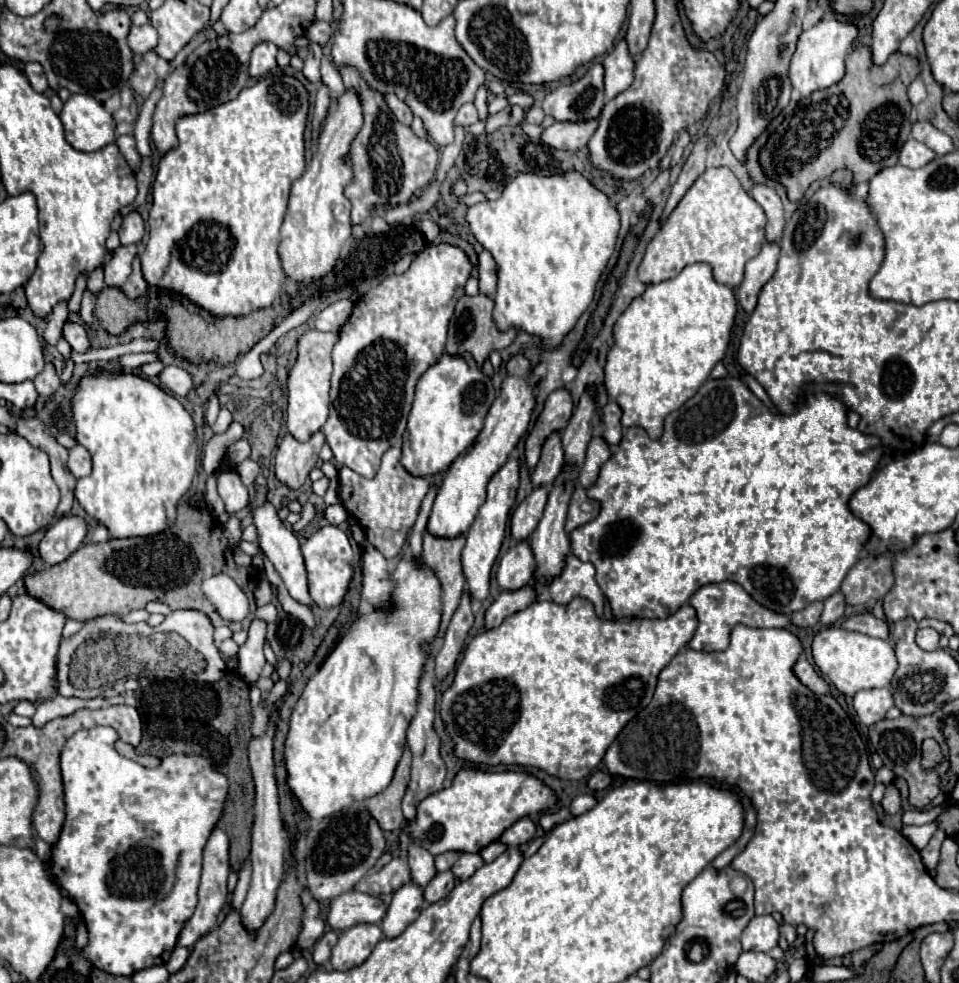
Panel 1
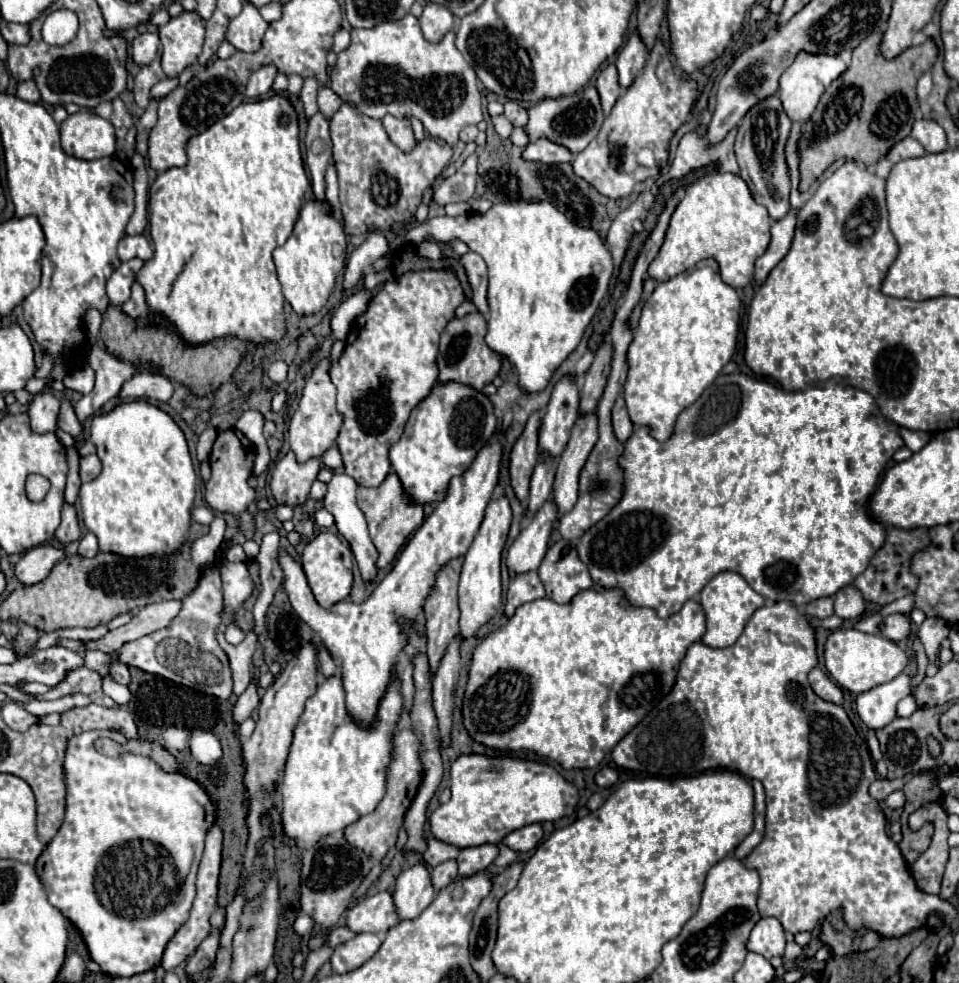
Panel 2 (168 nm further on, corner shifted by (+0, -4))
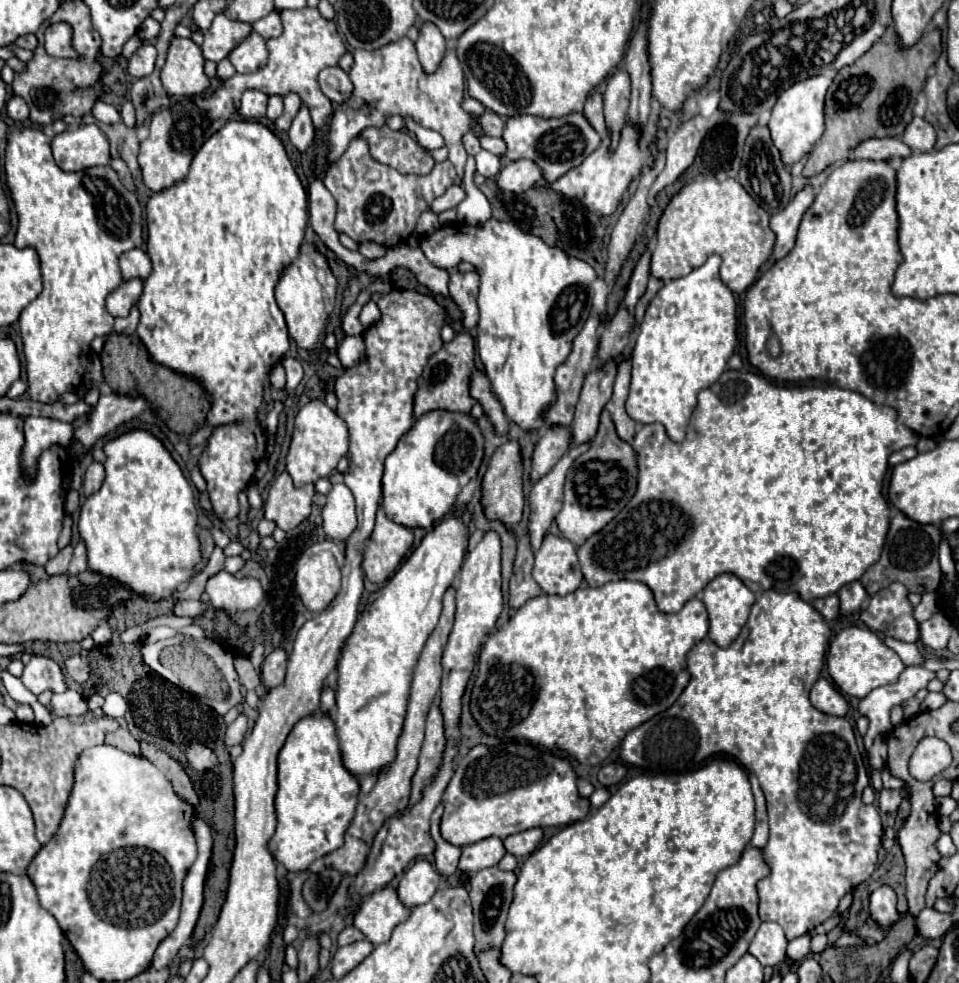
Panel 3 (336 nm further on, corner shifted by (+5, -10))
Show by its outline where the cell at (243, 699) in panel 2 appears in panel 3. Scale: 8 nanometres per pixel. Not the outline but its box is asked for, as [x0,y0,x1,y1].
[225,715,247,747]

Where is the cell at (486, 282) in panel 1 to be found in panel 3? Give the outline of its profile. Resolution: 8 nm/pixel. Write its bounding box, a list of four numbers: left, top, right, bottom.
[449,269,479,331]

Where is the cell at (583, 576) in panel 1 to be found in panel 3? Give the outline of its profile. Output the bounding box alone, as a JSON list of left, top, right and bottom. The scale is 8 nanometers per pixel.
[535,533,583,595]

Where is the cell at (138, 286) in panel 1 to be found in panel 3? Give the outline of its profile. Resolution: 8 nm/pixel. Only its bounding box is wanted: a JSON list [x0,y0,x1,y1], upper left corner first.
[115,307,139,335]

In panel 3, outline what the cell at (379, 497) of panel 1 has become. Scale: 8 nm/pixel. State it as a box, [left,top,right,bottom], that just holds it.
[363,509,413,583]

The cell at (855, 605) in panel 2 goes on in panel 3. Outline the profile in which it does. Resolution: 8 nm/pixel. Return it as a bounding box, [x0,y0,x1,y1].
[837,581,867,615]

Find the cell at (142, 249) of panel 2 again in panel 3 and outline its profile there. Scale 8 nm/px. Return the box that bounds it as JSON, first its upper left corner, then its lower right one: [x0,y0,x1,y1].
[119,249,151,279]

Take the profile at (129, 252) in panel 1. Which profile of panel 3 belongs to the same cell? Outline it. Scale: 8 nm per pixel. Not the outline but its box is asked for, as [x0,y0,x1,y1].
[107,279,143,317]

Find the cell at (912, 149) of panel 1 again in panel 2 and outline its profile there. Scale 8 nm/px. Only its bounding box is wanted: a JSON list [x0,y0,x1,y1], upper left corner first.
[886,137,926,163]

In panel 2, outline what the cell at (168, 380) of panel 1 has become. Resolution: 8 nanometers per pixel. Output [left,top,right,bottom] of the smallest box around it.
[120,371,174,401]

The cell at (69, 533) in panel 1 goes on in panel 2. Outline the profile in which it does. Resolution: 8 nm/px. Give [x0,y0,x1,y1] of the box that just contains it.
[16,543,64,585]

